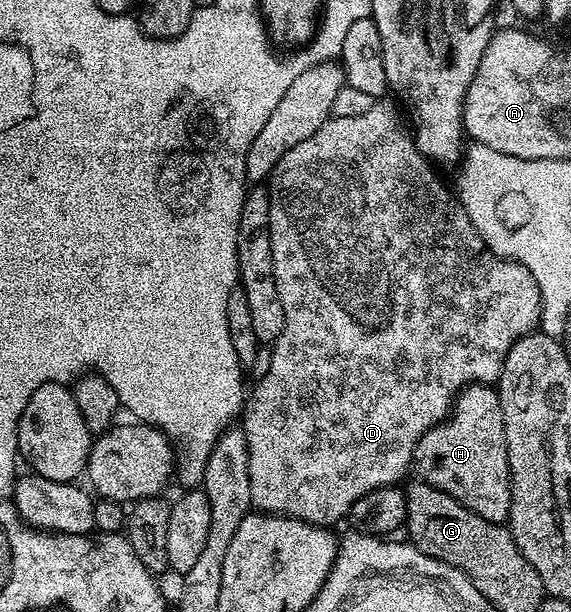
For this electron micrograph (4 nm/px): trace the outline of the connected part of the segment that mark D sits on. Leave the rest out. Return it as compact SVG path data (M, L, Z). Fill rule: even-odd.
M387 101L372 102L365 113L357 113L357 117L330 117L327 119L317 133L313 133L307 141L293 146L285 152L280 160L277 161L269 176L266 184L267 196L269 197L269 237L273 245L273 277L277 281L277 293L281 297L281 309L285 309L285 329L281 329L281 337L277 337L271 351L271 368L259 379L259 384L255 387L255 392L250 392L249 398L245 403L245 410L241 415L241 429L245 433L245 441L249 449L249 493L251 494L251 505L256 512L269 515L286 515L288 519L300 519L306 523L316 523L319 527L330 528L331 523L346 520L358 499L365 497L378 487L389 487L400 482L399 478L406 473L407 467L412 466L415 458L415 446L417 441L429 429L433 429L442 423L451 413L451 406L455 404L455 399L459 392L465 387L470 387L472 383L485 383L488 385L498 384L499 374L505 365L505 357L509 349L518 339L530 335L532 331L540 326L543 306L541 305L541 293L537 281L533 281L533 273L525 269L525 265L515 263L511 259L503 259L500 255L494 255L485 245L485 241L477 233L473 221L469 221L469 213L465 213L463 204L459 202L454 194L447 192L447 187L435 176L436 168L430 162L424 160L423 154L417 149L412 132L403 128L403 119L387 104Z

